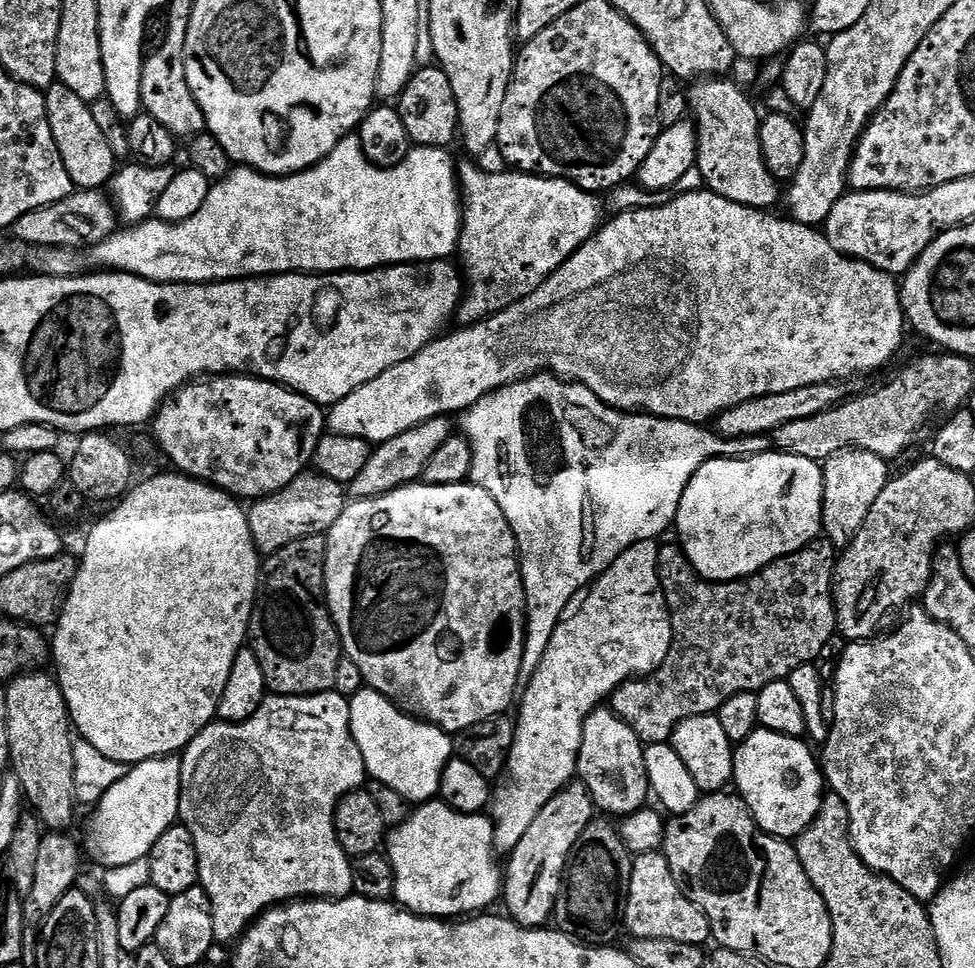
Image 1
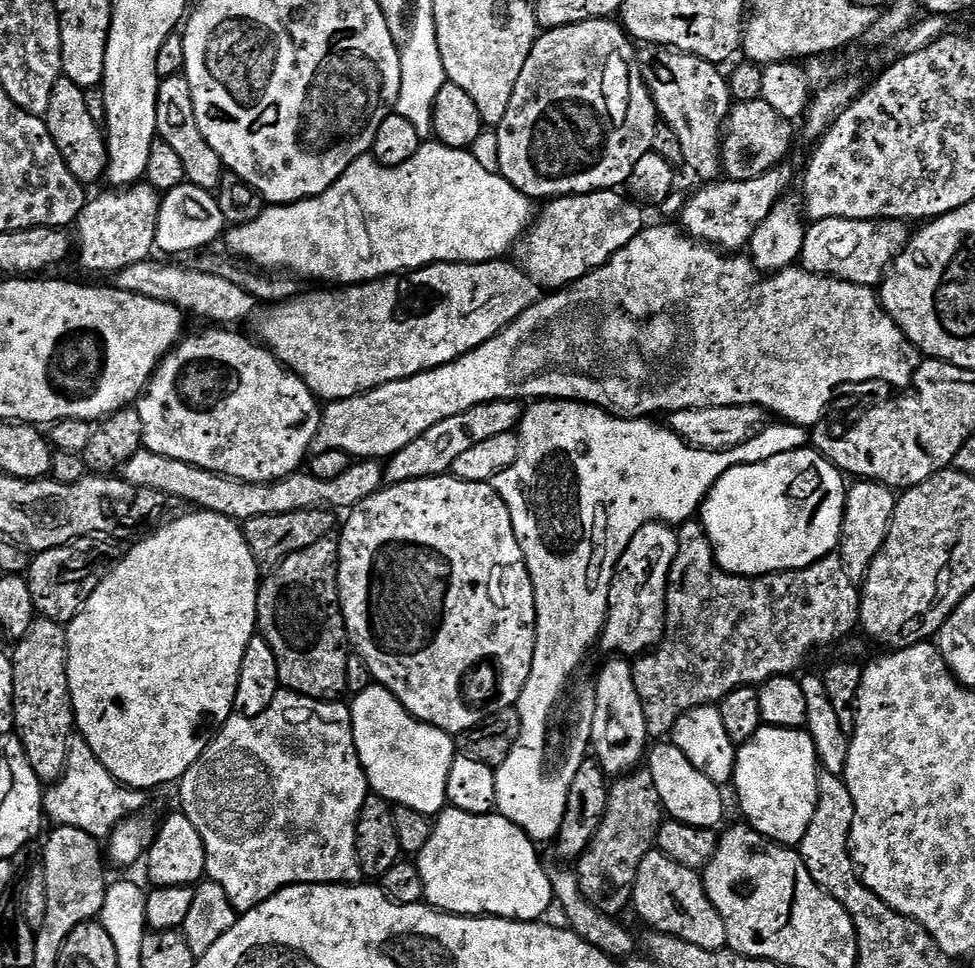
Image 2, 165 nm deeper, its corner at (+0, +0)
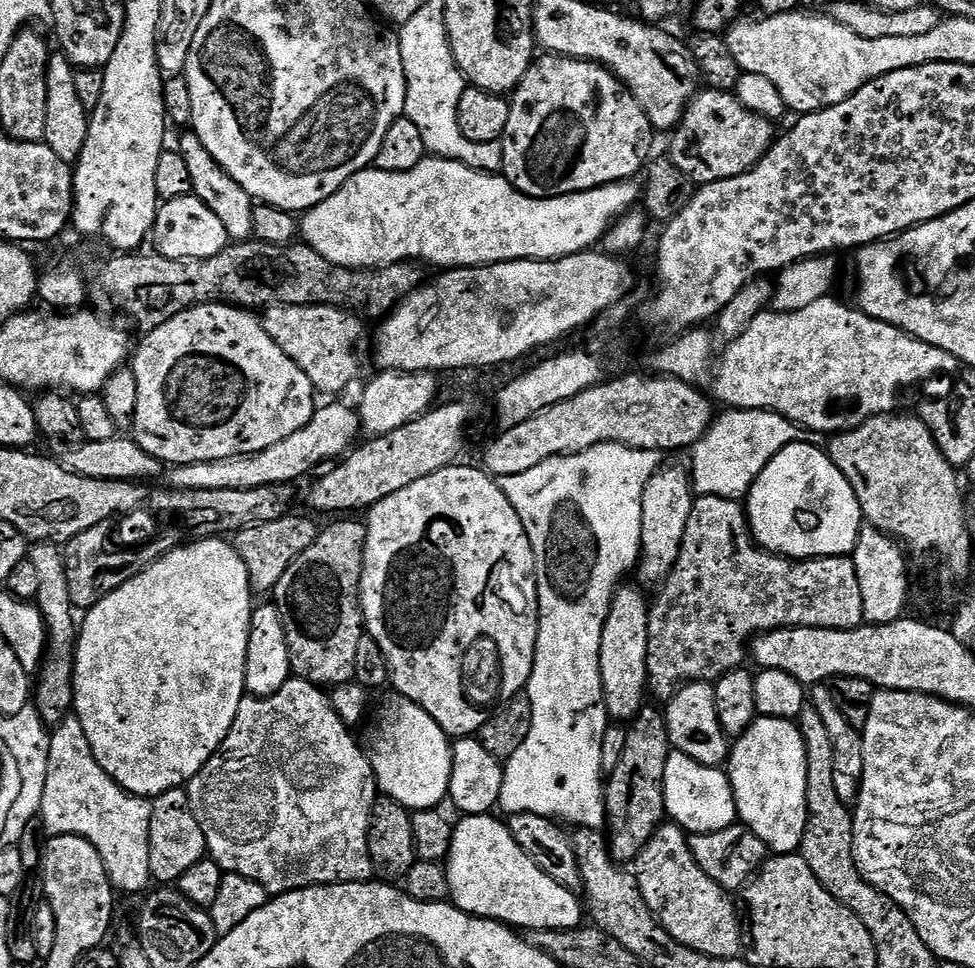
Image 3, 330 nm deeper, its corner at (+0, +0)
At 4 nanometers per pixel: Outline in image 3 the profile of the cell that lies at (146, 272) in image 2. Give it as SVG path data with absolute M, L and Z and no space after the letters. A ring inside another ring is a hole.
M270 304L263 309L262 323L266 334L270 334L270 338L274 338L274 342L278 346L282 346L284 353L295 362L298 370L302 370L302 374L306 374L306 378L310 378L317 393L340 392L355 382L356 375L360 372L360 356L356 351L360 348L360 339L364 336L365 324L357 313L321 304L307 304L306 306Z

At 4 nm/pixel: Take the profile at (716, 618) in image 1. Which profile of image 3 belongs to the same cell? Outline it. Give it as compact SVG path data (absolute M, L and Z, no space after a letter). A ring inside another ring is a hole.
M696 496L692 502L692 513L686 522L686 534L682 538L682 550L678 554L678 562L674 566L674 570L668 575L668 579L664 581L659 589L660 597L657 598L656 604L651 605L648 614L648 686L651 695L656 695L661 702L667 702L681 692L687 684L698 684L701 682L715 682L721 680L726 674L730 674L730 670L741 667L746 660L746 649L749 647L750 641L759 636L762 632L773 632L779 628L859 628L864 623L864 615L862 614L862 590L858 586L858 574L854 570L854 562L848 556L822 556L811 560L794 560L787 556L777 556L774 552L767 552L764 548L756 543L756 539L752 537L752 528L748 524L748 514L745 505L740 500L727 500L721 496Z

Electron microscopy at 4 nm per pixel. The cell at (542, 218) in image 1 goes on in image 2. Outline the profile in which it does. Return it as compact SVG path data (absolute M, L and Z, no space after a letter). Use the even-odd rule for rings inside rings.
M616 190L587 192L585 196L562 196L545 203L548 205L544 213L541 216L539 213L534 227L522 240L524 268L529 278L548 288L544 290L567 288L587 272L610 262L618 250L634 242L646 227L645 209L635 199L620 194Z

